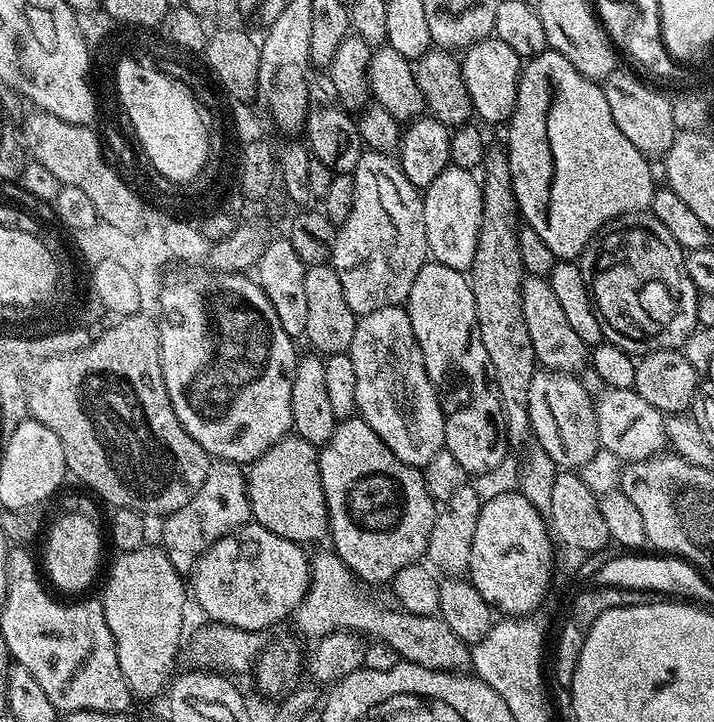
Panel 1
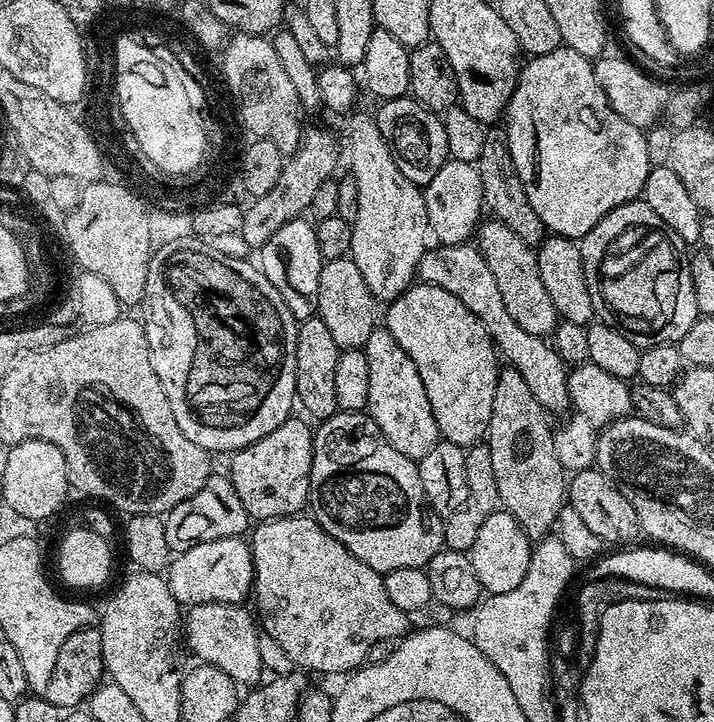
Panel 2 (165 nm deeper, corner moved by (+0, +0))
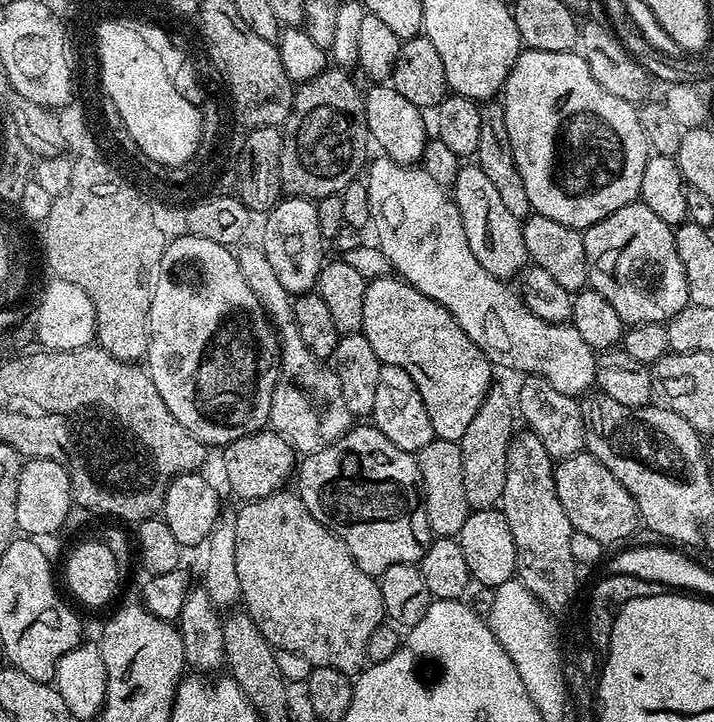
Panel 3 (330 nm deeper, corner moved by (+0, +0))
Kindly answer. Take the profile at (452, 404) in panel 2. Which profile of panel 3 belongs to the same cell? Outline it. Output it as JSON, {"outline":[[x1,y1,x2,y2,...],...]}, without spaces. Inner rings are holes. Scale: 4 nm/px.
{"outline":[[389,275,368,281,366,302,362,302,362,334,370,342,374,354,378,354,381,365,398,366,406,370,410,378,414,378,414,386,418,394,422,394,422,402,426,406,426,414,430,414,433,437,459,442,470,427,474,414,478,414,482,398,486,398,488,389,493,387,494,365,488,361,486,354,482,354,482,350,478,350,478,346,474,346,474,342,470,342,456,319,442,305,426,298,426,294,414,286]]}

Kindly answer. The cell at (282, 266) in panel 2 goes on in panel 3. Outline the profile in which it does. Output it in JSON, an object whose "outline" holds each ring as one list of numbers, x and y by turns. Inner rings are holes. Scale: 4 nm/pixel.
{"outline":[[288,196,276,203,266,214,262,249,270,260,271,268,291,294,310,292,315,289,320,269,326,263,324,235,318,230,318,210,315,203,302,196]]}

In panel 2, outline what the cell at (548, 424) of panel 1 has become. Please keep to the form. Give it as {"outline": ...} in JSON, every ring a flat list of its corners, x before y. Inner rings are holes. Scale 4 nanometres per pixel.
{"outline":[[468,242,463,244,440,244,435,247,434,249,432,249,432,247,425,249,422,258,419,260,417,277,425,284,442,286,444,290,449,291,450,294,454,294,454,296,482,322,482,326,485,326,486,332,492,336,493,343,497,345,499,355,503,359,504,357,508,359,505,361,508,361,511,367,518,370,520,375,522,375,523,381,526,382,526,386,529,387,530,394,534,395,538,404,541,405,546,412,555,414,555,412,560,412,564,409,567,411,571,405,567,365,561,360,559,354,557,354,553,345,547,339,528,334,526,330,514,322,514,318,510,317,510,314,507,313,506,306,503,305,498,282,495,281,494,274,491,273,490,266,486,265,486,260,479,249]]}

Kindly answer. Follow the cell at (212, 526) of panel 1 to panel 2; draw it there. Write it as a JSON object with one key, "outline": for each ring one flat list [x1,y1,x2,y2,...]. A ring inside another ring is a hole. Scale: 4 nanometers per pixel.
{"outline":[[213,474,209,476,206,486,198,490,198,494,178,502,178,506,174,506,172,511,167,513,164,526,170,552,179,554,202,542,214,542,218,538,231,536,244,536,250,528,250,517,246,506,242,506,242,498,238,498,227,475]]}

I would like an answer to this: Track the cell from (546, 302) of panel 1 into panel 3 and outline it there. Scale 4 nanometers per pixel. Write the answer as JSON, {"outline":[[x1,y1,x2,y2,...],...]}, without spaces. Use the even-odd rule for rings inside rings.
{"outline":[[468,162,460,167,454,185,454,199,462,214,466,242,470,250,474,250,474,258,478,258,480,265,499,280,508,282,511,281,511,276,519,277,529,263,526,242,522,238,524,225,502,203,494,182,486,178,486,170,482,170,479,163]]}

